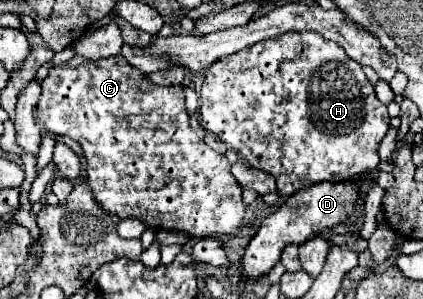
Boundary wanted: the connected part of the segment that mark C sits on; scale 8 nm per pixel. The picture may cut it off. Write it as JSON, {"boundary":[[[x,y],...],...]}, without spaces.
{"boundary":[[[115,55],[99,61],[73,57],[71,61],[49,69],[41,87],[37,119],[49,133],[67,135],[81,145],[87,157],[87,183],[95,201],[107,213],[117,215],[119,219],[135,217],[147,227],[185,233],[195,239],[235,233],[239,229],[245,217],[241,185],[231,175],[231,163],[225,155],[213,151],[191,129],[181,85],[155,85],[121,55]]]}

